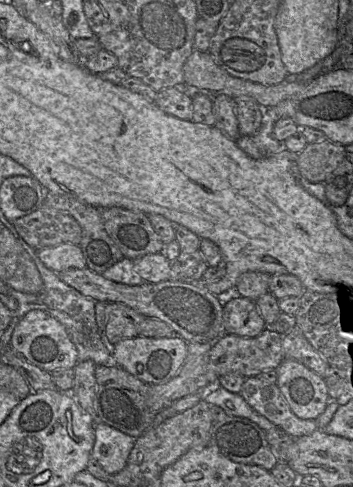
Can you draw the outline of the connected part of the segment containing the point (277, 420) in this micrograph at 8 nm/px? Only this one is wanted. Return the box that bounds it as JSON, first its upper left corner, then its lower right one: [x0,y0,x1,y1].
[239,376,317,438]

